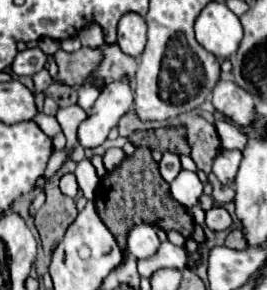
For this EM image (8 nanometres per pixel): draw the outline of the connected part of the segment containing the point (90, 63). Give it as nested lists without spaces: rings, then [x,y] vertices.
[[[81,47],[75,53],[65,53],[59,49],[53,57],[59,65],[59,75],[53,81],[69,87],[83,87],[89,83],[99,91],[105,87],[105,83],[97,77],[99,65],[103,61],[103,53],[99,49]]]

